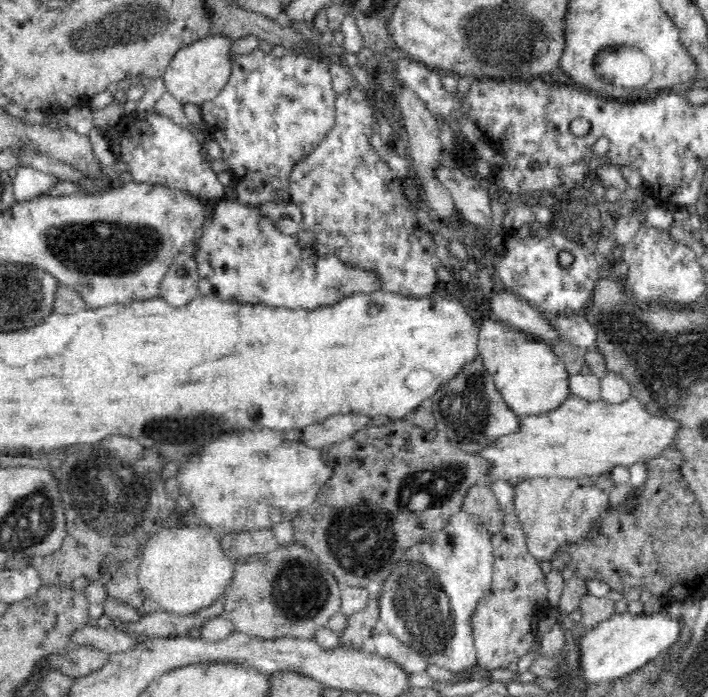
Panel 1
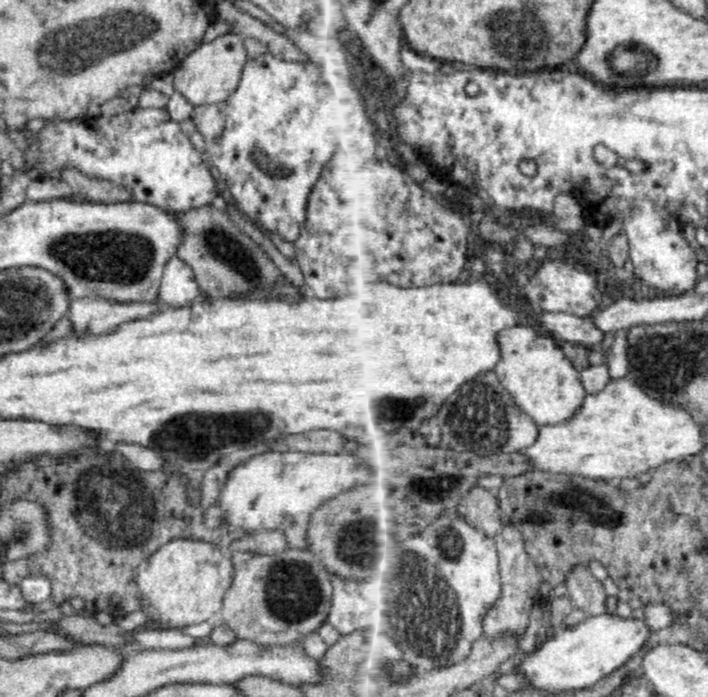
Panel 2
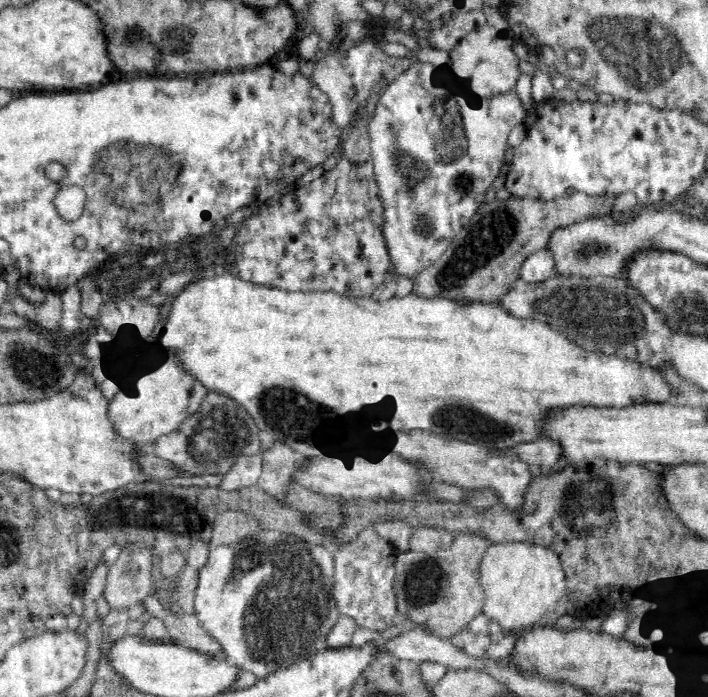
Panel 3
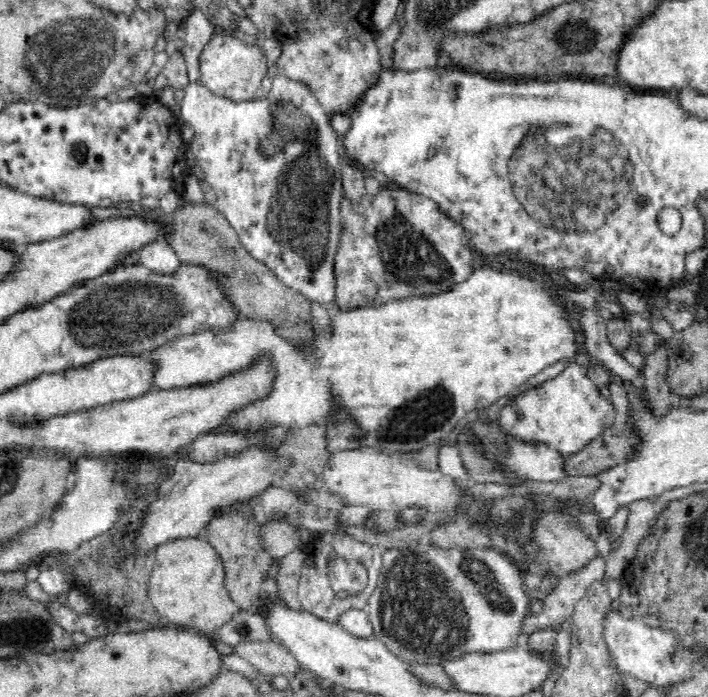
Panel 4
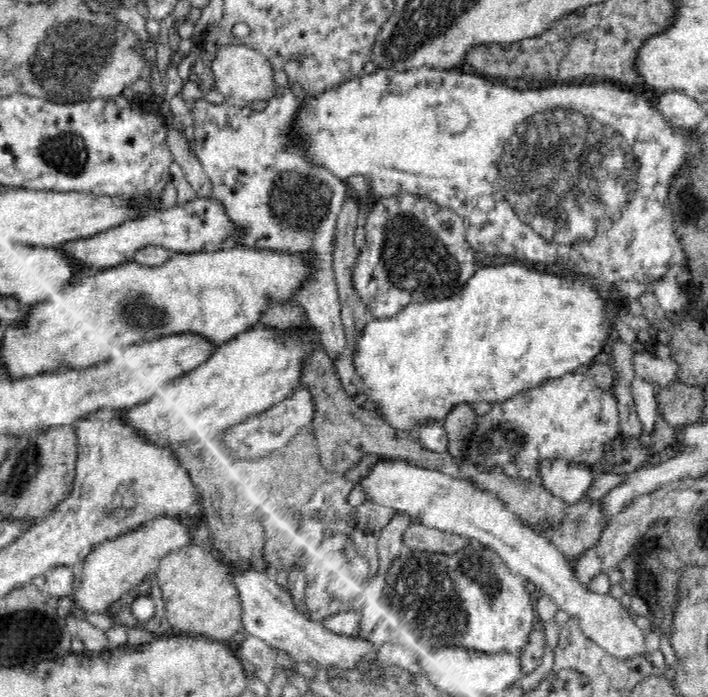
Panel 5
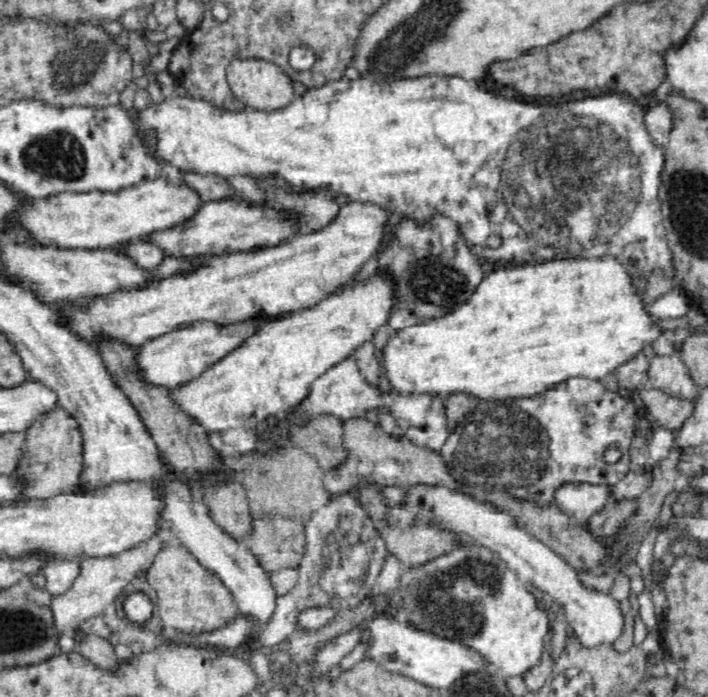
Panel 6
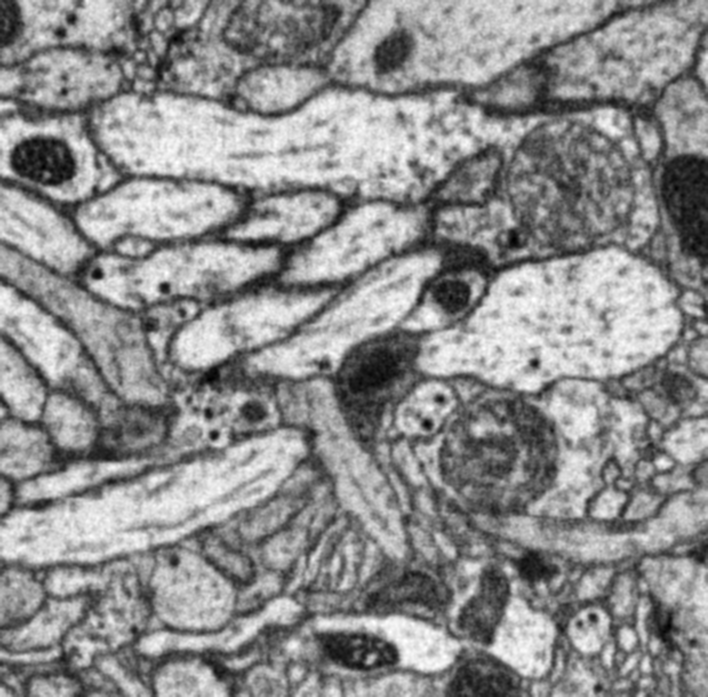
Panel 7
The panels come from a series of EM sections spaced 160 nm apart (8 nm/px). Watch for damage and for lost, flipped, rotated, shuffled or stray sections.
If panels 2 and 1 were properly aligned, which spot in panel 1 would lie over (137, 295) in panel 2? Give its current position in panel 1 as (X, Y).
(137, 290)

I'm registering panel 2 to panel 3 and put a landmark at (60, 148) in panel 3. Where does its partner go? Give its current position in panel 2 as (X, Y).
(647, 143)

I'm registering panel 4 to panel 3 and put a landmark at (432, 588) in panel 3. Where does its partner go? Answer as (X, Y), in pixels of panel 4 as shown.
(275, 588)

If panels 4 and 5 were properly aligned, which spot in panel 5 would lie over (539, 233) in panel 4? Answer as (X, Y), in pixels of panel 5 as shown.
(536, 230)

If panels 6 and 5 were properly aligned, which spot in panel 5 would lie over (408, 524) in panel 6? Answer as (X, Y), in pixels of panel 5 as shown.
(405, 521)

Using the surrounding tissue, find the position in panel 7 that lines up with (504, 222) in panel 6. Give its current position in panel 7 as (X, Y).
(504, 222)

